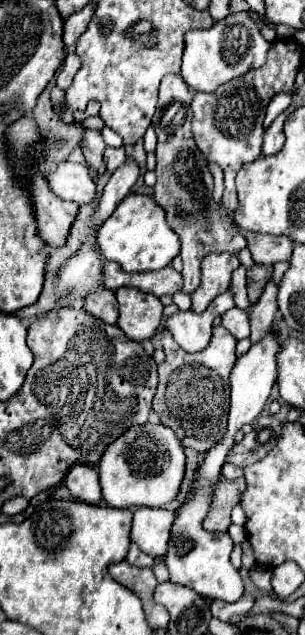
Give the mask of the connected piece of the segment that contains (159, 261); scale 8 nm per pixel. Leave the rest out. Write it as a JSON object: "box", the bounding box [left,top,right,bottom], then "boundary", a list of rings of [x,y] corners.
{"box":[98,193,180,271],"boundary":[[[130,193],[98,229],[100,253],[108,261],[120,263],[126,271],[154,271],[166,267],[180,253],[180,239],[164,221],[164,209],[150,195]]]}

